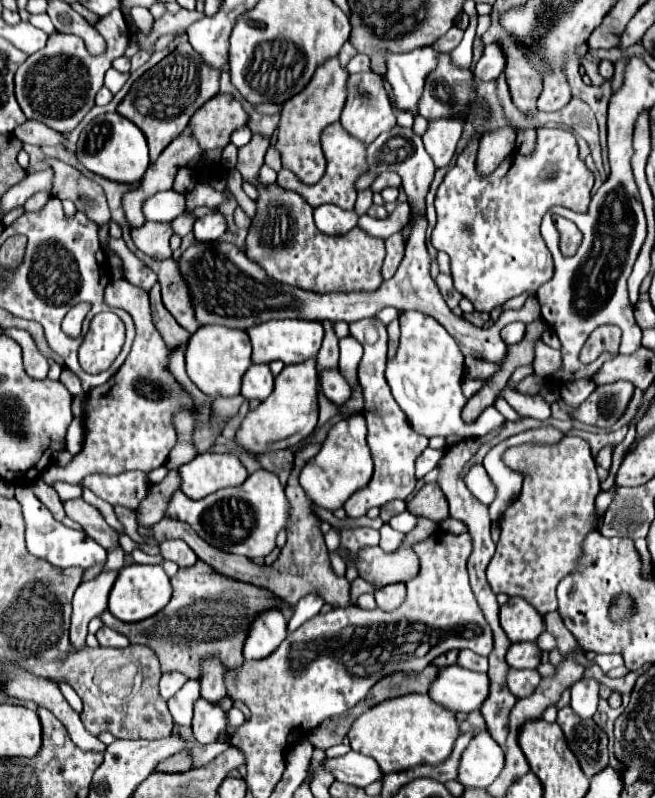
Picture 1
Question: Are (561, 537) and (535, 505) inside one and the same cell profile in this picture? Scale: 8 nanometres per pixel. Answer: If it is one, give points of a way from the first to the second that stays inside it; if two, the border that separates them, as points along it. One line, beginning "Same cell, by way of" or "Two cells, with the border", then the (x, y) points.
Same cell, by way of (553, 519)

